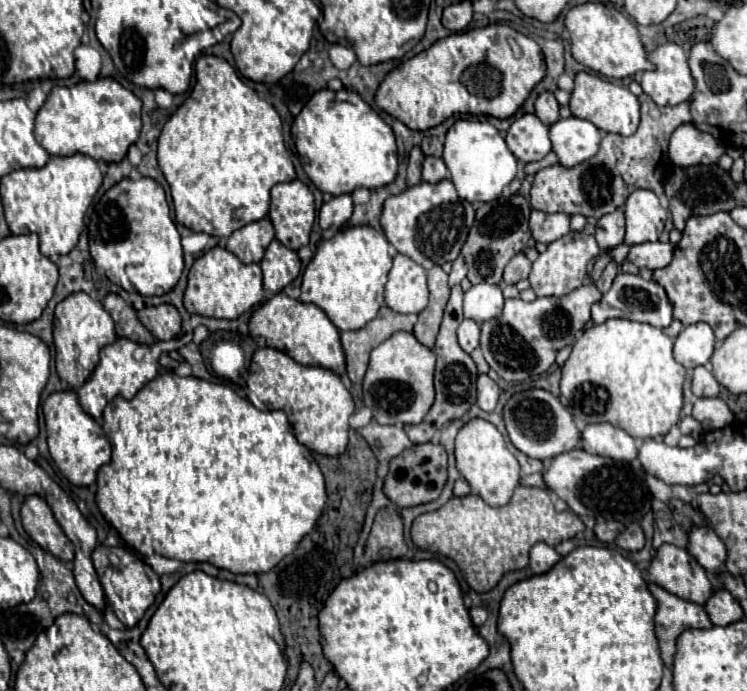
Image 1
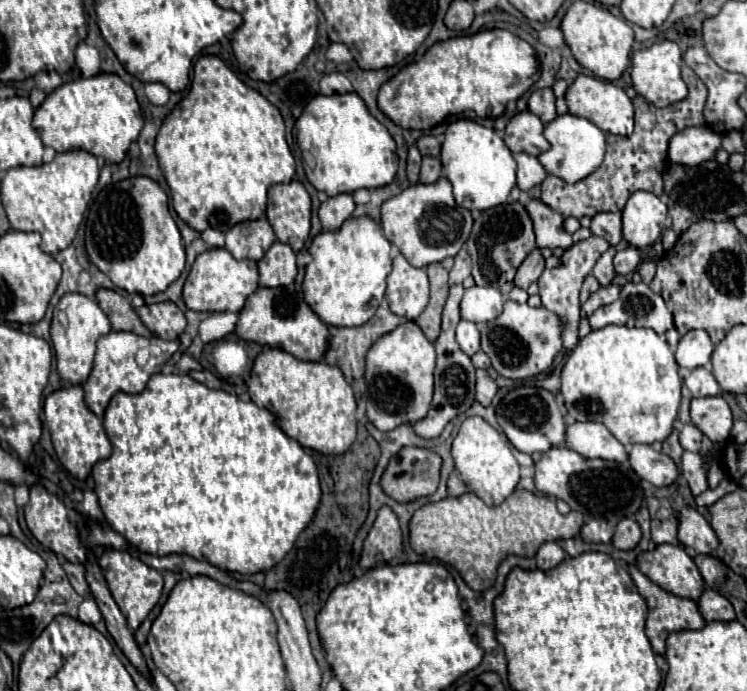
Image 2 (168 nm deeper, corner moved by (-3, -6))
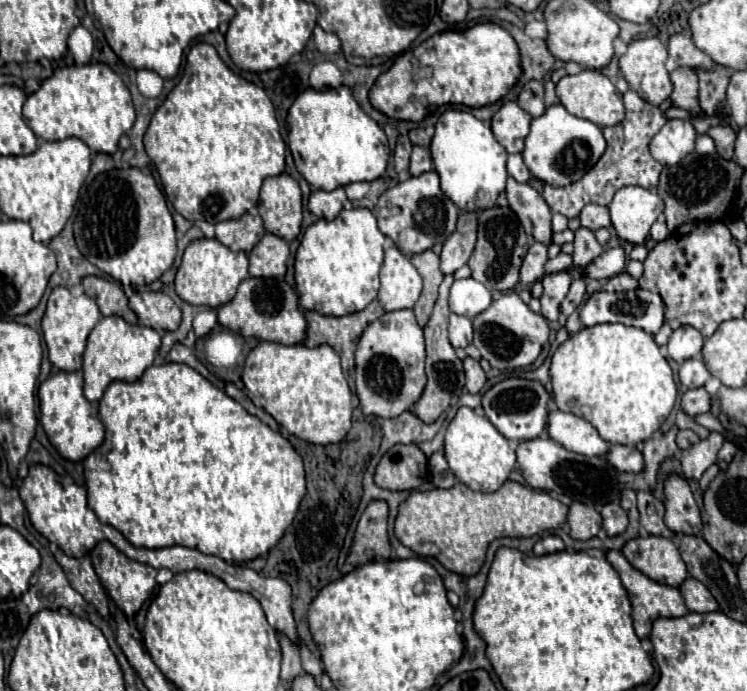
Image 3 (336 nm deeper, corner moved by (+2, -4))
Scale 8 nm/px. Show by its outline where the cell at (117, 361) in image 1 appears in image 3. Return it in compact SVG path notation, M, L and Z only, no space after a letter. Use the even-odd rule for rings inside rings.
M103 316L87 338L87 348L83 354L83 374L85 374L85 396L89 402L97 402L105 388L113 380L135 382L145 368L149 368L161 346L161 336L147 326L137 326L125 322L121 316Z

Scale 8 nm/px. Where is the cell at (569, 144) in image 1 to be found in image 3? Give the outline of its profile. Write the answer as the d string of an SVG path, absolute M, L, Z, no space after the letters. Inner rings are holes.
M553 104L543 116L531 120L529 134L525 136L525 150L521 154L525 166L537 180L559 188L581 180L599 162L605 148L607 142L597 124L569 114L561 104Z

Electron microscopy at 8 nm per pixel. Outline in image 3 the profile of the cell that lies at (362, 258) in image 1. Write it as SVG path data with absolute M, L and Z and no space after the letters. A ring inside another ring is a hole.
M369 208L341 210L333 220L313 222L295 254L295 288L299 304L325 316L345 316L363 310L379 290L383 242L377 220Z

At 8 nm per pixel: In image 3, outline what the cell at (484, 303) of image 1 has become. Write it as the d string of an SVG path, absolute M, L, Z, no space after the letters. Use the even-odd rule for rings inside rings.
M473 278L455 280L449 292L449 308L455 314L475 318L491 306L491 292Z

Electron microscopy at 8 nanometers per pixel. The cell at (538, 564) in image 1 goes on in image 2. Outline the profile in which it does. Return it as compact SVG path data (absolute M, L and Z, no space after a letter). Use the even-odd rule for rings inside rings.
M546 542L536 552L536 566L540 570L552 570L564 560L564 550L556 542Z

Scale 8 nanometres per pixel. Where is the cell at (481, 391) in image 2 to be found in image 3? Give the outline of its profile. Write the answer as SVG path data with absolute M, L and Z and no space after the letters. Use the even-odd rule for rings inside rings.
M465 358L465 360L463 360L463 370L465 370L465 380L467 380L467 384L465 384L467 390L469 390L471 394L481 392L483 384L485 384L485 372L483 372L483 368L479 366L479 362L473 360L473 358Z

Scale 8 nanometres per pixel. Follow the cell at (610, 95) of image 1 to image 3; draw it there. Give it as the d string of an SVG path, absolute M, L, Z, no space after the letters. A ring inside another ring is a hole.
M581 70L579 74L573 76L563 76L557 82L557 96L559 102L567 108L567 112L571 112L573 116L585 118L595 122L597 126L615 126L623 120L625 116L625 108L623 108L623 94L615 88L615 84L601 74L599 70Z

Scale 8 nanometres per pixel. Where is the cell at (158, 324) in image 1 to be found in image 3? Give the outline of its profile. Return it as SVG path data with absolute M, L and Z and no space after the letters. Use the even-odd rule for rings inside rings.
M163 292L133 294L129 298L129 308L137 314L141 326L149 326L159 332L177 330L181 322L179 306Z

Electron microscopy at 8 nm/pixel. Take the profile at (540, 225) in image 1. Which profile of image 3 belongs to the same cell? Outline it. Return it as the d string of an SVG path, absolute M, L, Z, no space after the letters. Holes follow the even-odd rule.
M513 178L507 180L507 200L511 210L519 216L525 232L537 242L551 244L551 210L543 196L529 184L521 184Z

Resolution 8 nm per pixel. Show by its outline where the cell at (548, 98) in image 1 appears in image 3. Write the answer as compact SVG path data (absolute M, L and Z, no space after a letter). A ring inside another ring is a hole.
M529 80L517 98L517 104L529 112L533 118L541 116L545 112L545 104L543 104L543 82L539 80Z

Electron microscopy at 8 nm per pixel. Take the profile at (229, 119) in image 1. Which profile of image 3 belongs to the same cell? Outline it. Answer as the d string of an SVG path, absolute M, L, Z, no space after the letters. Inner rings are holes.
M199 42L189 50L183 76L167 94L165 102L155 110L143 142L147 156L157 166L167 200L191 222L207 220L217 224L219 220L243 216L243 212L257 206L261 182L267 176L281 174L285 168L285 144L269 96L263 88L233 74L233 70L229 70L219 58L217 50L205 42Z

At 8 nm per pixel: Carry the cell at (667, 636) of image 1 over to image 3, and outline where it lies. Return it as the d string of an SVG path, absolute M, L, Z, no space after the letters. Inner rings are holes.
M607 550L605 558L619 572L621 582L623 582L627 594L629 594L629 600L631 600L631 606L633 606L633 612L631 612L631 616L633 616L633 628L635 628L635 632L637 632L639 638L647 638L649 636L651 624L653 624L653 620L657 616L669 616L671 618L671 616L685 616L689 612L687 606L685 606L685 602L683 602L683 598L681 598L681 592L677 588L665 586L665 584L659 584L659 582L651 580L649 576L645 576L643 572L639 572L637 568L633 568L625 560L625 556L621 552L617 552L617 550Z

